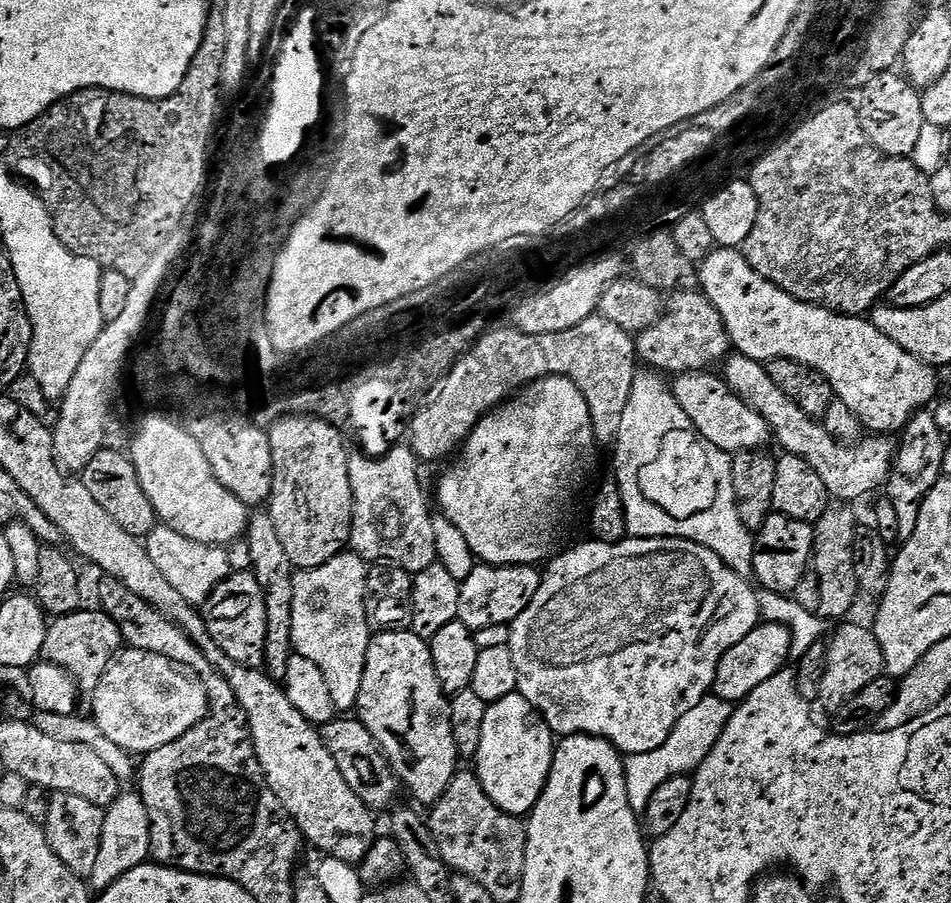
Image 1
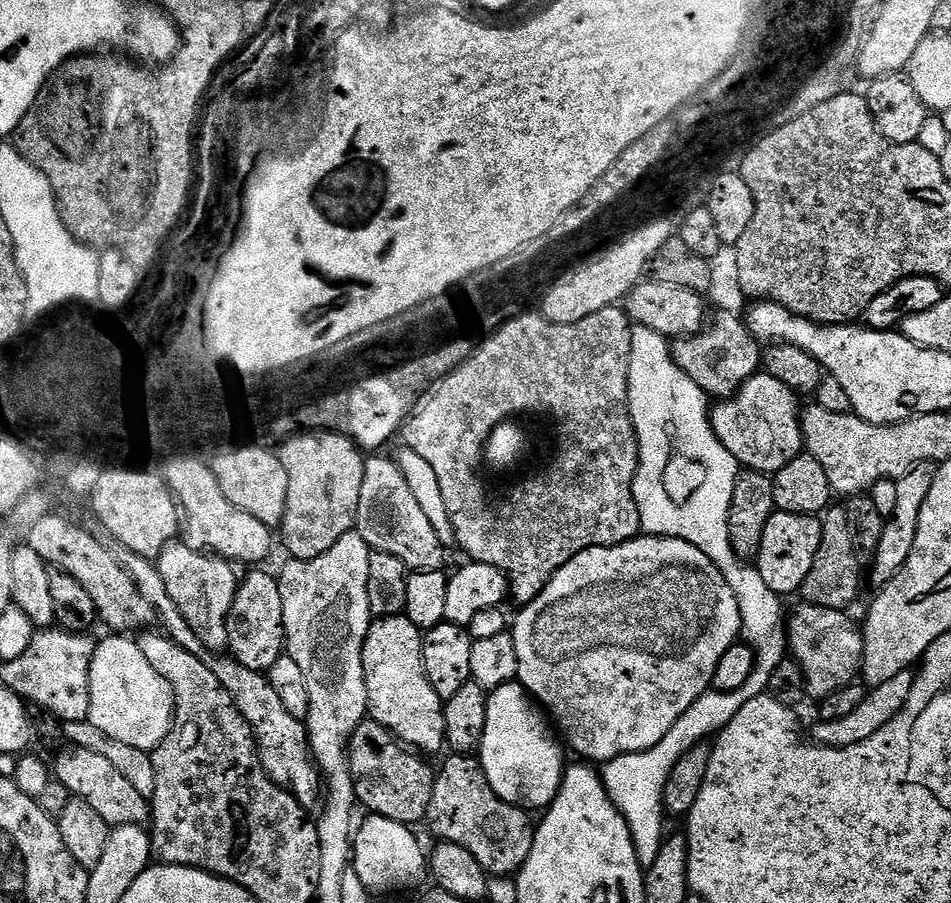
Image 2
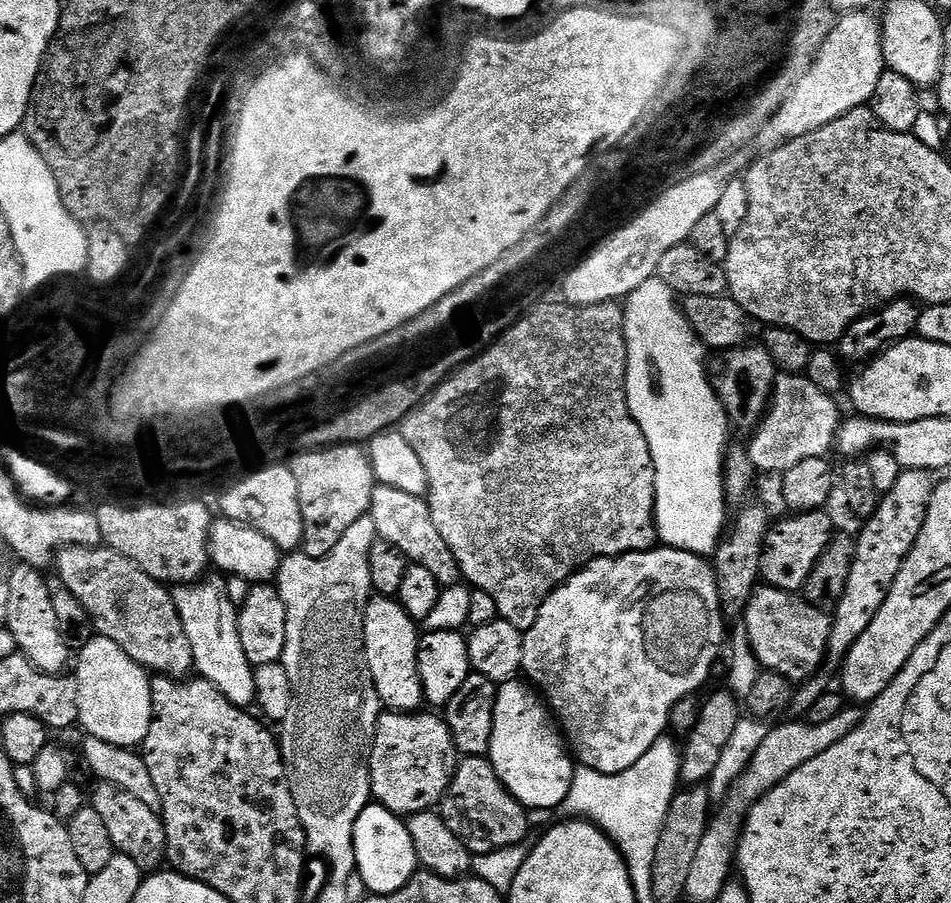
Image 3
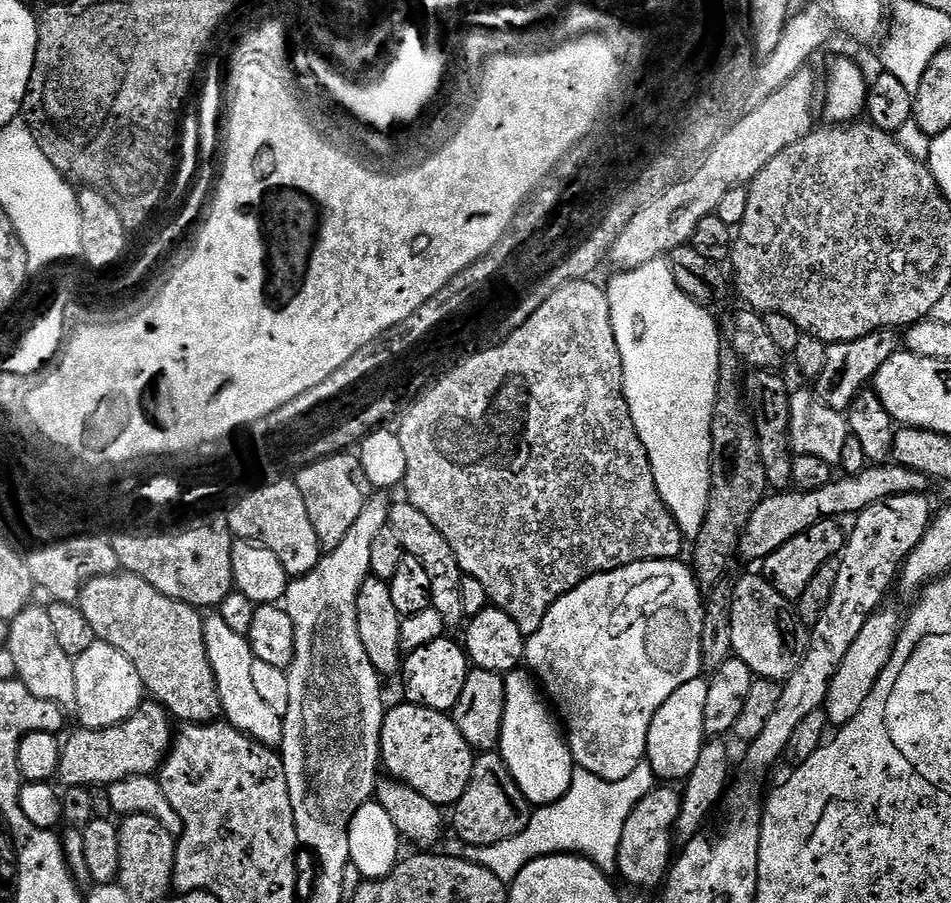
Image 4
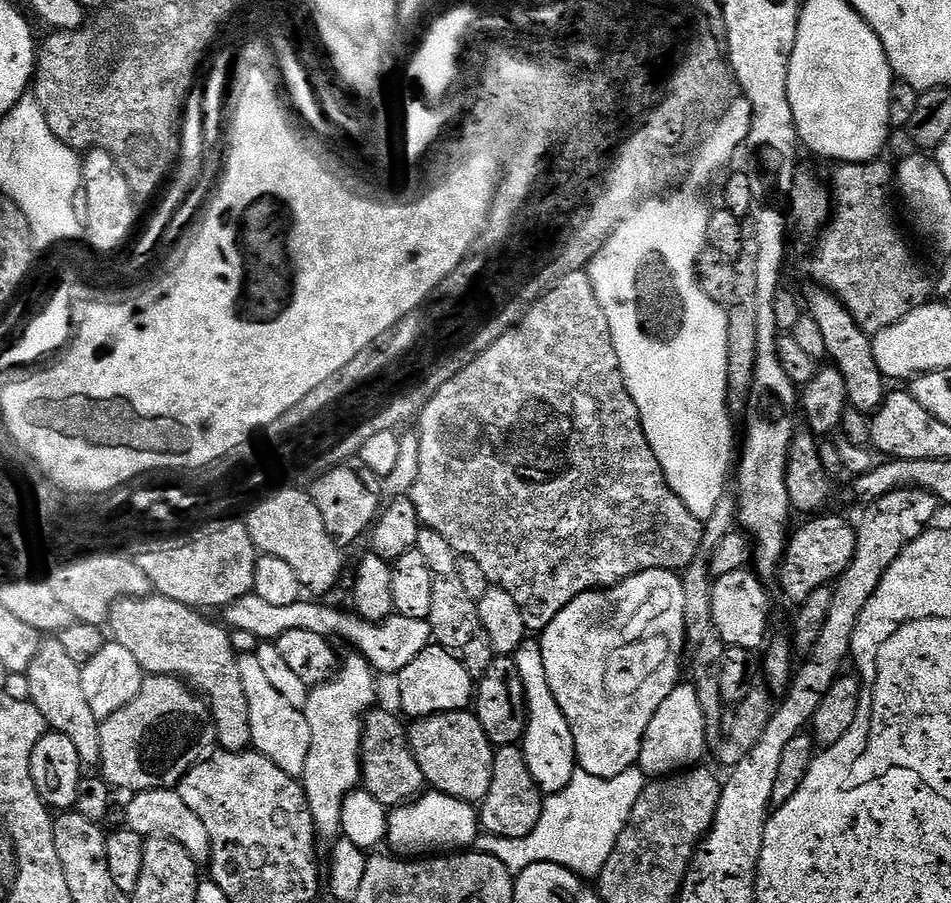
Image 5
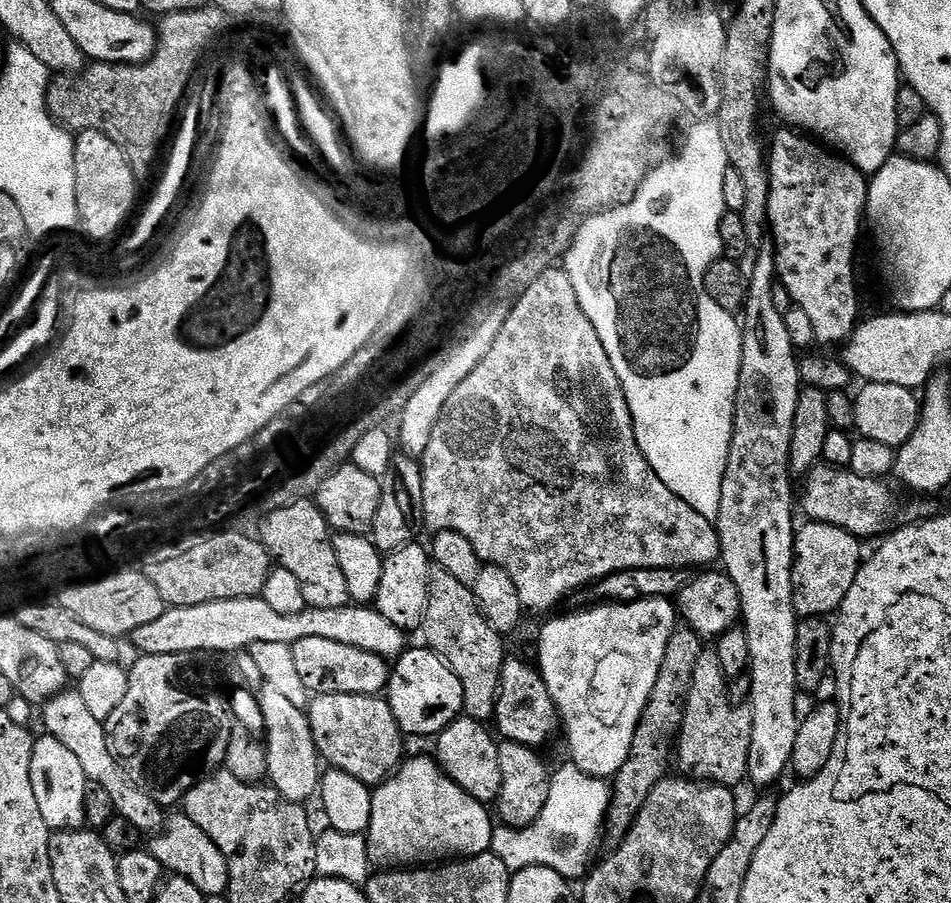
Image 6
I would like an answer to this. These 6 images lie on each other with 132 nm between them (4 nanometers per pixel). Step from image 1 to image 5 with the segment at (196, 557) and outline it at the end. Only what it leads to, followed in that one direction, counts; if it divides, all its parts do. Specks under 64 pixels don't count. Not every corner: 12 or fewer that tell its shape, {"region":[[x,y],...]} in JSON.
{"region":[[255,654],[241,655],[251,747],[303,777],[310,726],[270,686]]}

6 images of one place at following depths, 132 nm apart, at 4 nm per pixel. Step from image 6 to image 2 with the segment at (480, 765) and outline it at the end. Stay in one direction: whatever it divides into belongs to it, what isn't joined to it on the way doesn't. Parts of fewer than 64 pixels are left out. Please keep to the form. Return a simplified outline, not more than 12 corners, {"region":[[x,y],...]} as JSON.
{"region":[[377,720],[348,740],[356,798],[416,826],[436,772]]}

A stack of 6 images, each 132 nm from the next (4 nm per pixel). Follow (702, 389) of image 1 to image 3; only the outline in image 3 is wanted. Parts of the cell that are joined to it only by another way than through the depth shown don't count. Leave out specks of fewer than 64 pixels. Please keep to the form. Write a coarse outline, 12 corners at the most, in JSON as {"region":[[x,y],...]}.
{"region":[[779,373],[747,449],[781,475],[835,447],[835,397]]}

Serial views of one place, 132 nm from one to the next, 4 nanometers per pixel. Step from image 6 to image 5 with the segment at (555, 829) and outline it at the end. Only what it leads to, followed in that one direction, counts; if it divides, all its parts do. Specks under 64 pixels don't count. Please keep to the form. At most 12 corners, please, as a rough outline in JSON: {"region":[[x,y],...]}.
{"region":[[577,771],[522,838],[481,835],[513,874],[599,877],[646,783]]}

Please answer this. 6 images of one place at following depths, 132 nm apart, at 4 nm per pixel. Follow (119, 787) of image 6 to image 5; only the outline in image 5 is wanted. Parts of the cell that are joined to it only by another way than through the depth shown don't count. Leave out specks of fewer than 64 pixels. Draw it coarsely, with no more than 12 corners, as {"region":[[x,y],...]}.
{"region":[[59,638],[41,639],[27,695],[51,731],[81,753],[98,721],[80,670]]}

